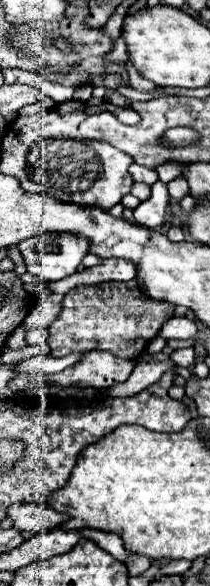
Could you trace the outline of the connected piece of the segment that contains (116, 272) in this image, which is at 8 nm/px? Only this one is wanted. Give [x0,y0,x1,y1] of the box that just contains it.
[50,259,136,293]

